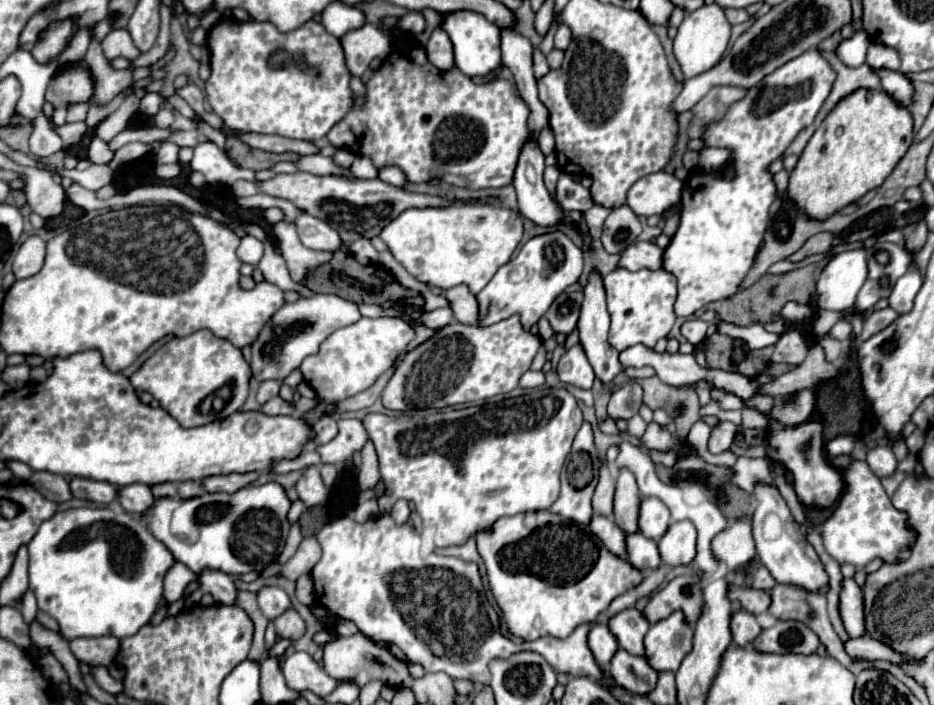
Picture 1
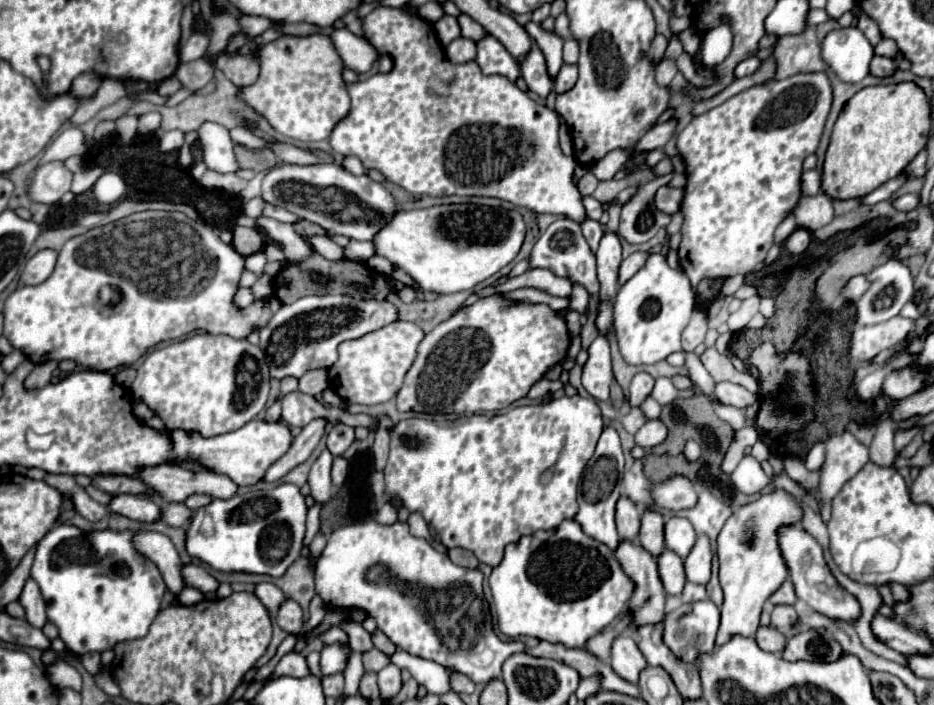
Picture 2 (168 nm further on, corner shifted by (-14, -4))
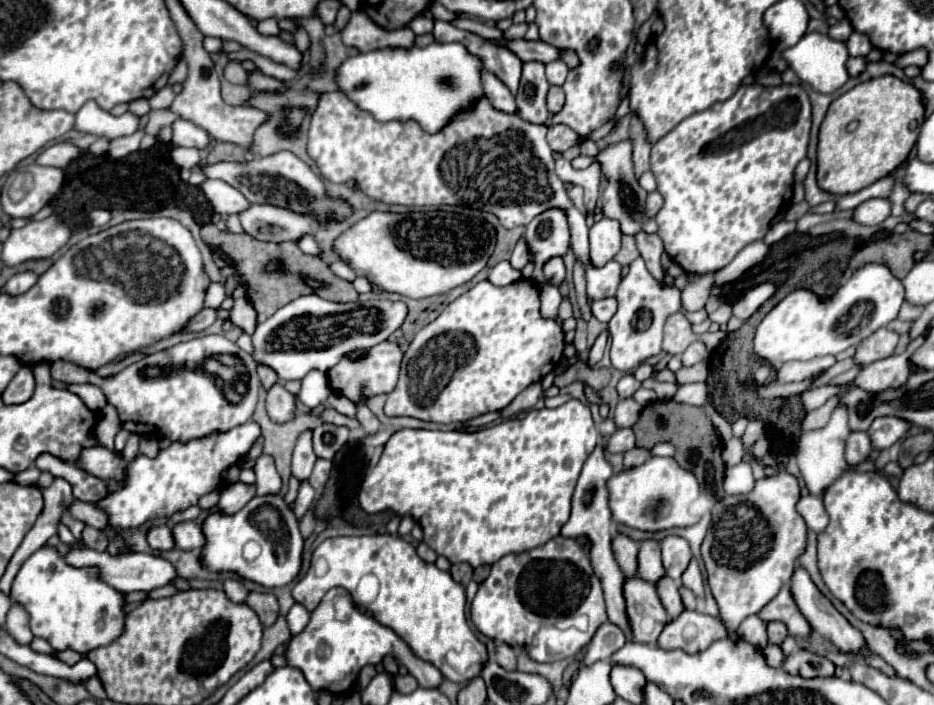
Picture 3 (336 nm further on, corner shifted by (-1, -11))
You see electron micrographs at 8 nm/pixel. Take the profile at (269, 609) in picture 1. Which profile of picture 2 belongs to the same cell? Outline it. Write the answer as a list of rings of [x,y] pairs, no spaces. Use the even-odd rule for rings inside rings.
[[[269,582],[257,584],[257,586],[255,586],[255,596],[257,596],[271,612],[275,612],[275,610],[283,604],[283,600],[285,600],[285,594],[283,594],[275,584],[269,584]]]

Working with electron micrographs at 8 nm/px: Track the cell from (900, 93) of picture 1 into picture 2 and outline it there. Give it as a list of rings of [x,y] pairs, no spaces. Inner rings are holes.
[[[873,56],[871,60],[871,66],[869,66],[869,72],[873,76],[889,76],[893,74],[895,70],[895,62],[891,58],[885,58],[885,56]]]

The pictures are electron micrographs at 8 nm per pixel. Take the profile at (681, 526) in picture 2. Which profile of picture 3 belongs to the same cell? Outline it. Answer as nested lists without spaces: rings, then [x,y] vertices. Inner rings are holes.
[[[668,535],[662,539],[660,549],[662,549],[662,563],[666,569],[666,575],[678,581],[682,571],[688,567],[688,561],[692,559],[690,545],[686,543],[686,539],[678,535]]]

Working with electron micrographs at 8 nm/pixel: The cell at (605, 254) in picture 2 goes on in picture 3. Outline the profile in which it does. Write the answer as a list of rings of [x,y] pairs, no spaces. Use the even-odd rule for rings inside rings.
[[[602,217],[590,227],[590,263],[592,267],[604,267],[620,251],[620,227],[614,219]]]

